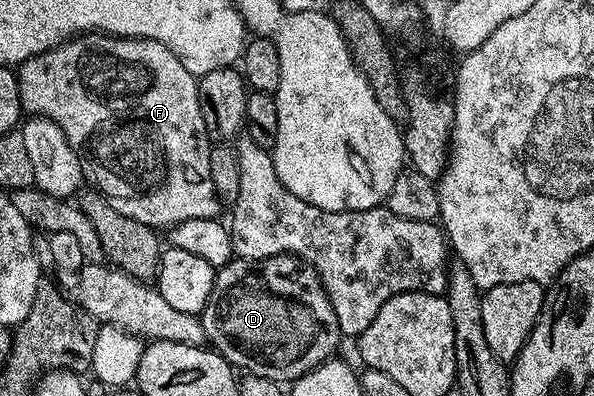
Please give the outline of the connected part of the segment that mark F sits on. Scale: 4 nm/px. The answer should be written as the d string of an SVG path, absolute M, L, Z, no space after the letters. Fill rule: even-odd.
M103 33L69 37L59 47L51 47L24 63L62 71L64 59L68 63L74 59L72 79L19 79L20 105L29 116L49 119L62 129L70 149L80 158L85 180L95 185L118 213L126 213L126 217L134 217L134 221L142 221L153 229L171 229L191 219L217 218L222 204L216 197L214 181L210 181L213 144L206 133L206 121L202 121L197 76L166 79L166 57L150 57L148 39Z

